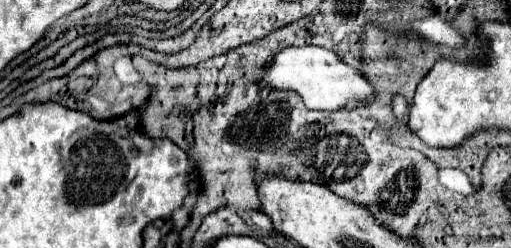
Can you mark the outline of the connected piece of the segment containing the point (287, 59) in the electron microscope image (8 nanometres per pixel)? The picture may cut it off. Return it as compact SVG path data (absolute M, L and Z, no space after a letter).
M286 47L278 51L270 65L260 69L260 77L256 79L258 87L268 89L290 89L296 91L306 107L336 111L344 107L358 107L364 101L374 99L372 85L364 79L362 71L346 65L334 51L322 47Z

